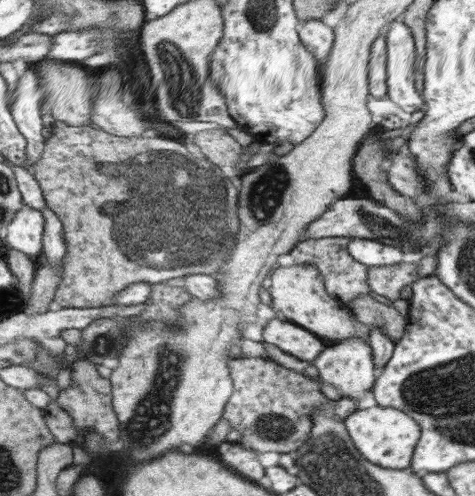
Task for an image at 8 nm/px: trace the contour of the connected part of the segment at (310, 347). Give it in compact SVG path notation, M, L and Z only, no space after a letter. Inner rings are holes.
M267 315L261 340L303 362L313 362L315 356L324 348L319 337L277 315Z

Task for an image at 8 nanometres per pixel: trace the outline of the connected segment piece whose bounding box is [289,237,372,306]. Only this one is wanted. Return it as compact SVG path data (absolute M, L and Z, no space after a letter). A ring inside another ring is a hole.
M349 237L317 238L317 240L303 240L295 243L289 251L293 259L293 265L312 265L317 273L325 280L325 290L333 298L347 305L357 297L371 294L372 290L368 285L368 268L348 252Z

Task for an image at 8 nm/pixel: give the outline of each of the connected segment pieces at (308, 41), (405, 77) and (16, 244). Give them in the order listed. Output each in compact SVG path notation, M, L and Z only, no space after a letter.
M305 20L299 22L298 29L301 44L323 64L328 56L327 50L332 48L331 42L335 42L331 28L319 20Z
M392 21L386 27L385 42L385 96L403 112L417 112L422 109L424 102L413 81L415 48L411 30L403 22Z
M21 204L12 220L6 226L5 244L23 252L25 256L38 260L42 252L42 234L44 218L38 210Z

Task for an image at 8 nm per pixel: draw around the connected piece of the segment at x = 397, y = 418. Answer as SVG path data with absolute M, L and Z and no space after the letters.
M377 405L356 409L344 418L344 424L357 452L371 464L389 470L401 470L411 466L411 453L419 438L419 426L412 417L403 414L400 409L381 408Z

